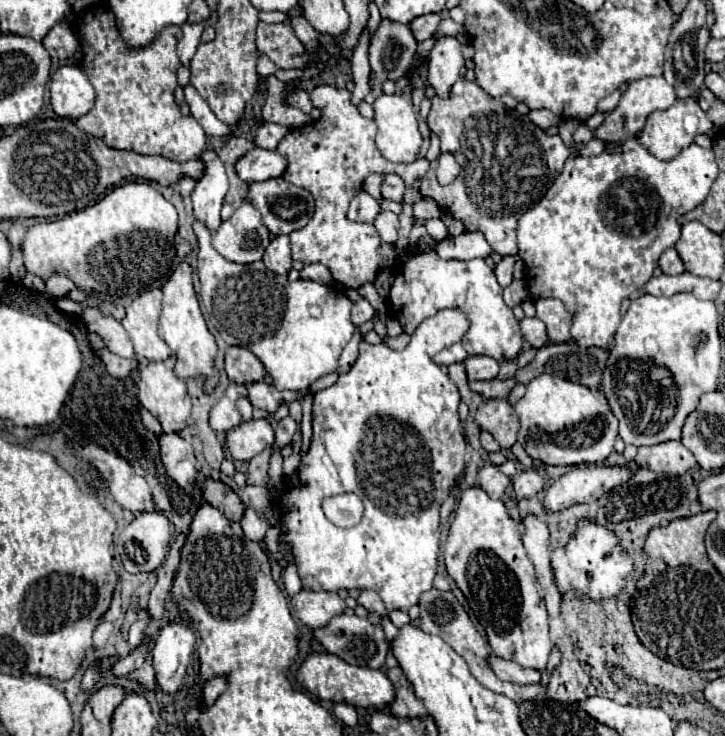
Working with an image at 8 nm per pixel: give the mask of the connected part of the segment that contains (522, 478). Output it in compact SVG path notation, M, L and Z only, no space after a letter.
M530 468L530 470L522 470L520 474L516 474L512 478L512 486L514 486L514 492L518 498L532 498L538 492L542 492L544 480L534 468Z

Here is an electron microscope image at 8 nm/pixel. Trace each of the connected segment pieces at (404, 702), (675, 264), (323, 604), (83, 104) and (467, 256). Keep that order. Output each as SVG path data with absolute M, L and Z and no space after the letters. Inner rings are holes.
M390 668L386 670L386 676L390 678L390 682L394 684L396 696L394 702L390 704L390 712L394 716L402 716L402 718L412 718L412 716L426 716L426 708L424 702L418 700L412 692L410 682L404 678L400 668Z
M668 248L666 252L662 252L658 266L664 274L682 274L684 272L684 264L682 264L682 260L674 248Z
M300 590L292 596L292 602L296 602L296 616L312 630L326 626L330 618L344 614L346 610L344 600L336 592Z
M62 66L52 74L50 100L58 116L78 120L94 106L94 88L78 66Z
M464 232L460 236L450 236L436 244L434 248L440 258L454 258L454 260L472 260L472 258L488 258L492 254L490 244L486 242L484 234L478 232Z

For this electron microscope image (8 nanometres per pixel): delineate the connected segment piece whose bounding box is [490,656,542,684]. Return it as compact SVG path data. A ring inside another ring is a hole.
M492 656L490 662L492 662L492 668L494 668L494 674L500 680L510 680L514 684L540 684L540 678L542 678L540 670L522 668L516 662L508 662L508 660L502 660L502 658L496 658L496 656Z

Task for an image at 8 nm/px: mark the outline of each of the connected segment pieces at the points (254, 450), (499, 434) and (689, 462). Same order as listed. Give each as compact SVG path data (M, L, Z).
M268 420L242 422L238 428L226 434L226 448L232 460L252 460L266 446L274 442L274 430Z
M484 398L474 422L480 430L486 430L492 434L502 448L510 450L518 436L518 414L514 406L508 400L496 400L496 398Z
M674 440L656 446L640 446L634 462L654 472L664 472L674 476L684 474L686 470L696 466L694 454L690 454L690 450L682 446L682 442L674 442Z

